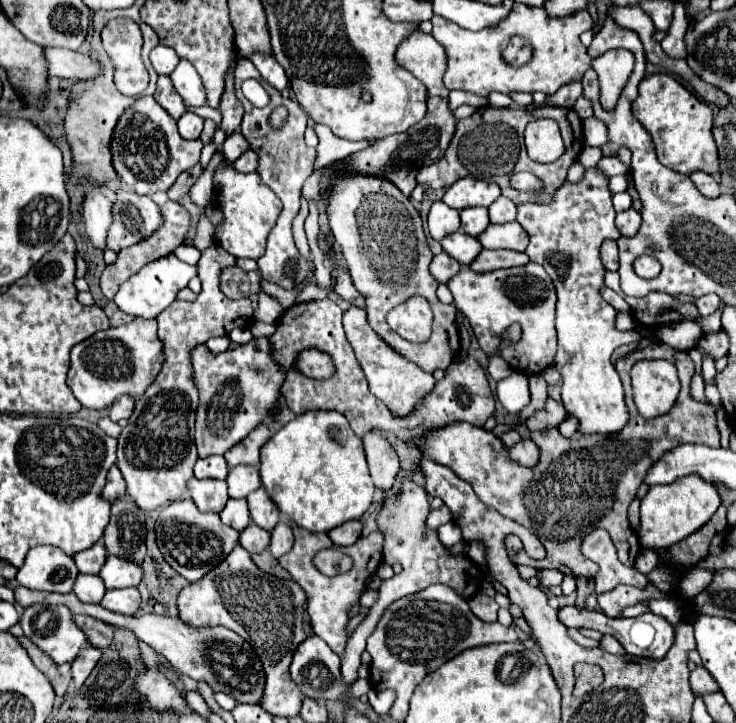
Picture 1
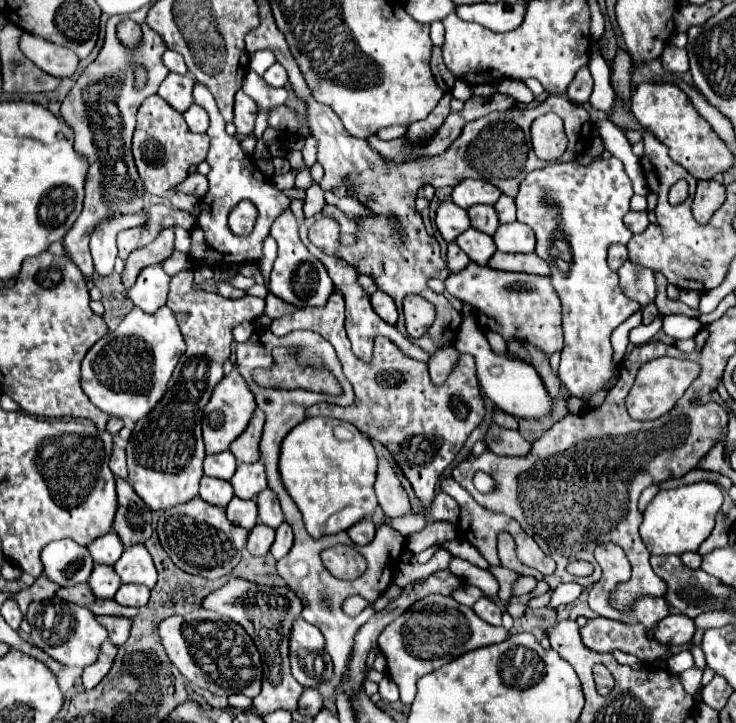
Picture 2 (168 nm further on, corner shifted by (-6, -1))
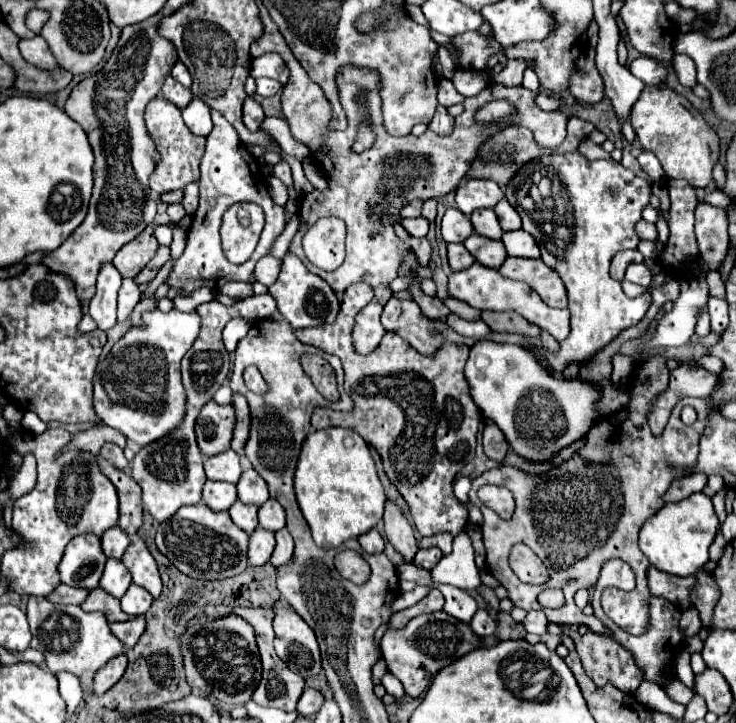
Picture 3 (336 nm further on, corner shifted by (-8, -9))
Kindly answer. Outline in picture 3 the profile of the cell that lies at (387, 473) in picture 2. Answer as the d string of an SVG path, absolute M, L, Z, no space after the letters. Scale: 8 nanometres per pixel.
M387 501L383 521L385 521L387 541L403 555L405 563L413 563L413 557L419 551L419 547L417 547L417 541L415 541L415 535L413 535L409 521L403 517L401 509L395 503Z

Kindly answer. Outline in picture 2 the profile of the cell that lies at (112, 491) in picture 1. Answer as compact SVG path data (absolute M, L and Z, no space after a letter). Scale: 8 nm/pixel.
M117 439L115 443L115 451L111 455L111 463L109 463L111 471L115 477L121 477L121 479L127 479L127 467L125 467L125 449L123 449L123 443Z

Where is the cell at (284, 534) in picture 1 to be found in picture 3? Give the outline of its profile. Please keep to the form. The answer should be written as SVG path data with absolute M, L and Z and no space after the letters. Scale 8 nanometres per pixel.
M281 529L275 533L277 537L277 545L275 545L275 551L271 555L271 563L273 567L279 567L279 565L285 565L291 561L291 555L293 555L293 539L289 535L287 529Z

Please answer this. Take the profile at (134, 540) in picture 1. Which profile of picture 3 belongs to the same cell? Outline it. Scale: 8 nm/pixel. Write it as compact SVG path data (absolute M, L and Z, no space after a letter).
M97 455L97 459L99 459L101 473L111 479L111 483L117 487L117 493L119 493L119 527L133 537L137 535L137 529L143 525L141 487L131 475L127 475L125 471L119 471L101 455Z

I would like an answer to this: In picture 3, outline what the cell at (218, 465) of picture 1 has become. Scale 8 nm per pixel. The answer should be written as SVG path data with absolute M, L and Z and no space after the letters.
M223 451L221 455L207 457L203 461L205 473L211 481L227 481L227 483L237 483L241 477L241 465L239 465L239 455L235 451Z

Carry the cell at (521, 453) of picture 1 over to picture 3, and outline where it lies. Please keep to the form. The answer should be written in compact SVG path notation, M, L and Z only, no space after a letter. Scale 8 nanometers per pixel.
M485 425L485 429L483 429L483 449L485 449L485 455L489 459L503 461L509 445L505 443L505 437L501 435L501 431L495 425Z

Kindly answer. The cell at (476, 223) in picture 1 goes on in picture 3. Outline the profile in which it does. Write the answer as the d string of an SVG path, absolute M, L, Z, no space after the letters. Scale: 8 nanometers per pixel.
M477 209L471 213L471 223L475 227L475 233L489 237L489 239L501 239L503 231L497 221L497 215L493 209Z

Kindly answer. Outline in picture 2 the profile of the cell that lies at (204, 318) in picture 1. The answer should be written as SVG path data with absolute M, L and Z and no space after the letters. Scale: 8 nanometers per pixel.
M181 271L171 279L171 295L167 307L173 311L187 351L181 355L173 377L167 383L163 399L155 409L137 421L127 441L129 485L147 503L149 509L171 509L197 497L199 479L203 477L203 435L201 417L215 383L223 377L223 361L231 355L233 329L245 321L253 321L265 313L265 299L241 297L225 299L219 293L193 289L191 271Z

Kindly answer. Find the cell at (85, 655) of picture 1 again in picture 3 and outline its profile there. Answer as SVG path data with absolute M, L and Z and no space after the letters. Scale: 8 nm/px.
M117 655L117 659L111 659L105 667L101 667L101 671L97 671L95 681L93 681L93 691L97 695L103 695L105 691L109 691L123 677L125 669L127 669L125 655Z

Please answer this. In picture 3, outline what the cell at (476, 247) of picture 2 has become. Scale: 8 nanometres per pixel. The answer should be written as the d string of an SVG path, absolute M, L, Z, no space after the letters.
M473 233L463 245L469 249L469 253L481 265L491 267L491 269L499 269L503 265L503 261L509 257L505 251L505 245L501 241L495 241L495 239L477 235L477 233Z

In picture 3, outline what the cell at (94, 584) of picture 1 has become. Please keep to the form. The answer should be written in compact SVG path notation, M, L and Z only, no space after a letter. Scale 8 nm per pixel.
M107 559L105 573L103 573L99 585L101 585L101 589L111 593L113 597L121 599L123 593L127 591L127 587L131 585L131 573L123 565L123 561L119 561L119 559Z

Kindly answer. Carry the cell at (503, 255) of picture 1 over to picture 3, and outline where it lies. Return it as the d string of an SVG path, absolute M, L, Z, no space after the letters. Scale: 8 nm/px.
M507 257L499 273L509 279L529 283L549 307L559 307L559 309L567 307L567 291L563 291L561 277L541 259Z

